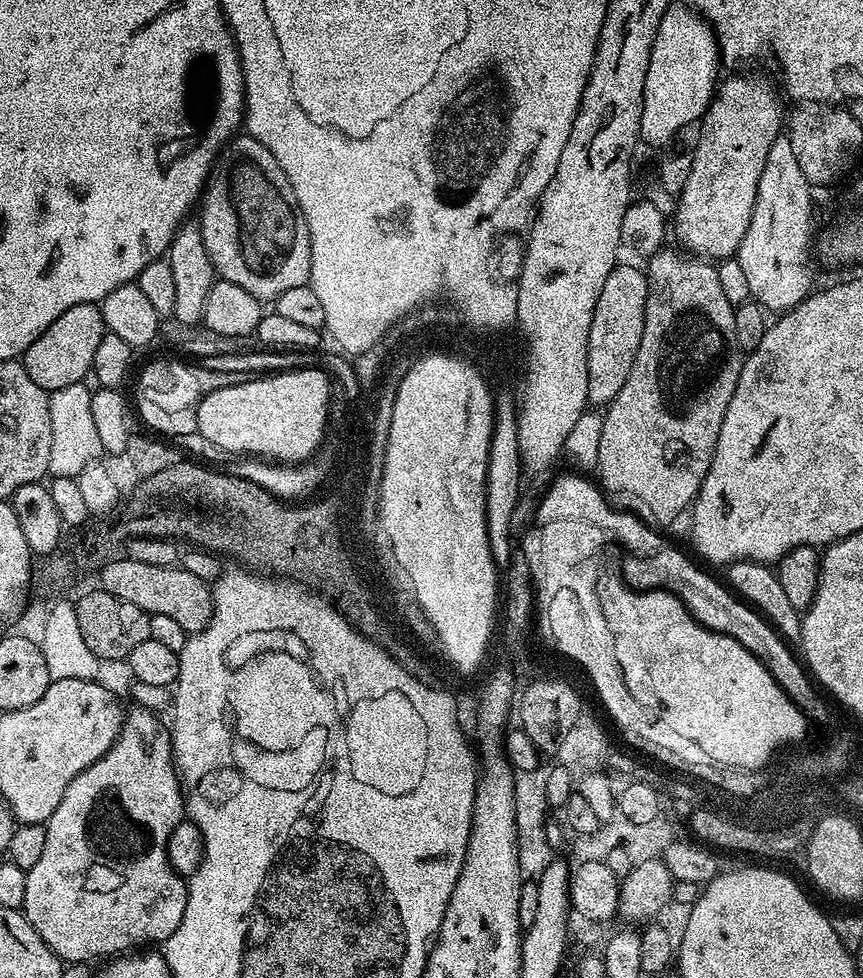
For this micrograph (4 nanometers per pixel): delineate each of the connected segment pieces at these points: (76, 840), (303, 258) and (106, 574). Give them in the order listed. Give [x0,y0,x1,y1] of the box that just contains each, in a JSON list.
[[22,707,188,962],[198,134,312,302],[98,558,212,634]]

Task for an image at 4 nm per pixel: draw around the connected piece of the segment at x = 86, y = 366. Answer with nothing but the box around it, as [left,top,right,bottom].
[22,303,105,394]

